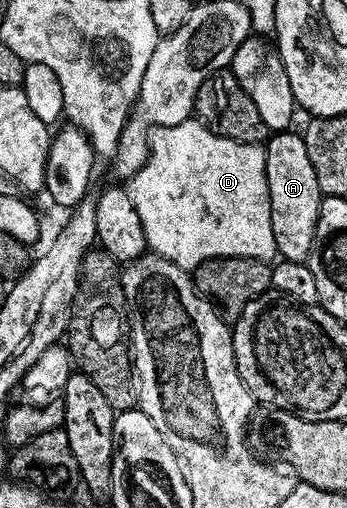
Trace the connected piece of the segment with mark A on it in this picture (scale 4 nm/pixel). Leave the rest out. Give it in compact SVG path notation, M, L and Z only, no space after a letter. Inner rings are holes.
M279 132L266 141L267 189L271 203L271 225L276 253L282 259L306 261L311 255L319 207L323 196L319 190L309 150L305 150L302 135L296 132Z

